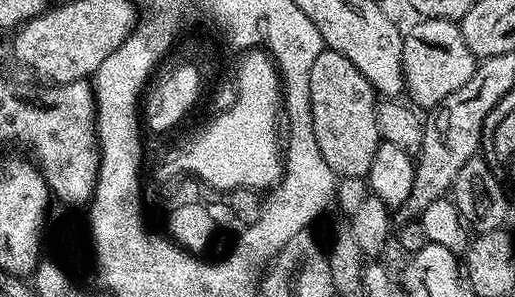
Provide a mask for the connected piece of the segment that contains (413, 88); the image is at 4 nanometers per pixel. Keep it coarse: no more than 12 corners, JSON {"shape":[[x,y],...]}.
{"shape":[[419,18],[402,36],[405,94],[433,109],[472,77],[461,26]]}

